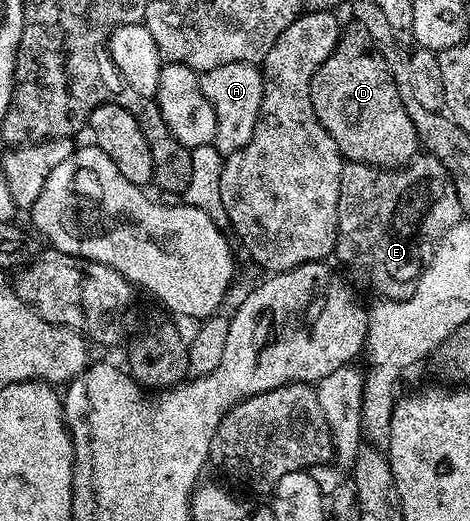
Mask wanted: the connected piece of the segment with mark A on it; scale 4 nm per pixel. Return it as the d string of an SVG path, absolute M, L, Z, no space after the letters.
M232 63L231 65L219 65L215 69L204 72L201 75L201 88L211 101L211 109L215 109L215 137L212 146L217 148L222 157L235 153L251 141L251 133L255 133L255 121L259 117L259 105L263 105L263 77L262 68L251 63Z

